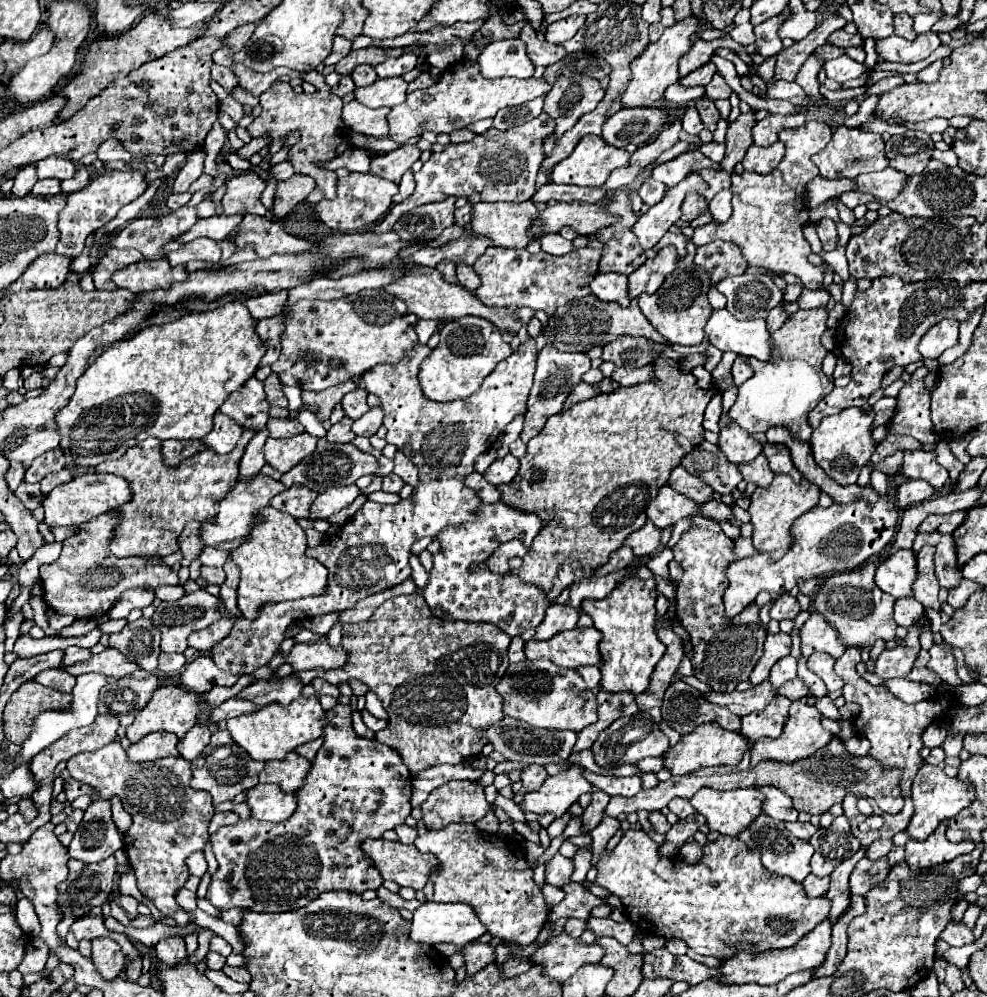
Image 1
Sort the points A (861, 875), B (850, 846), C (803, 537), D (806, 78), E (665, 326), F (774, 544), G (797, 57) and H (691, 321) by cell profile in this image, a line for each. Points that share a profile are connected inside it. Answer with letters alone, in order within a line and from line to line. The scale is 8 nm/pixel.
A
B
C
D
E H
F
G

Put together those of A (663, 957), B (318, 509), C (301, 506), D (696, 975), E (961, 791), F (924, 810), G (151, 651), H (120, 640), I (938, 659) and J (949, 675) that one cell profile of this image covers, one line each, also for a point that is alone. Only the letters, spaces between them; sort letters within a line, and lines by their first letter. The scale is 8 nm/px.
A D
B
C
E F
G H
I J

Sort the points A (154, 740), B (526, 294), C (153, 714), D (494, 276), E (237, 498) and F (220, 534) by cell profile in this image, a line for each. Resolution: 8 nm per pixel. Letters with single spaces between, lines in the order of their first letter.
A
B D
C
E F

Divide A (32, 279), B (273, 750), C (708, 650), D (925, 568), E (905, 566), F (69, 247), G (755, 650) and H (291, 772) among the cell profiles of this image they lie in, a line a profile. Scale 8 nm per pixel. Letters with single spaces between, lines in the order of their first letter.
A
B
C G
D
E
F
H

